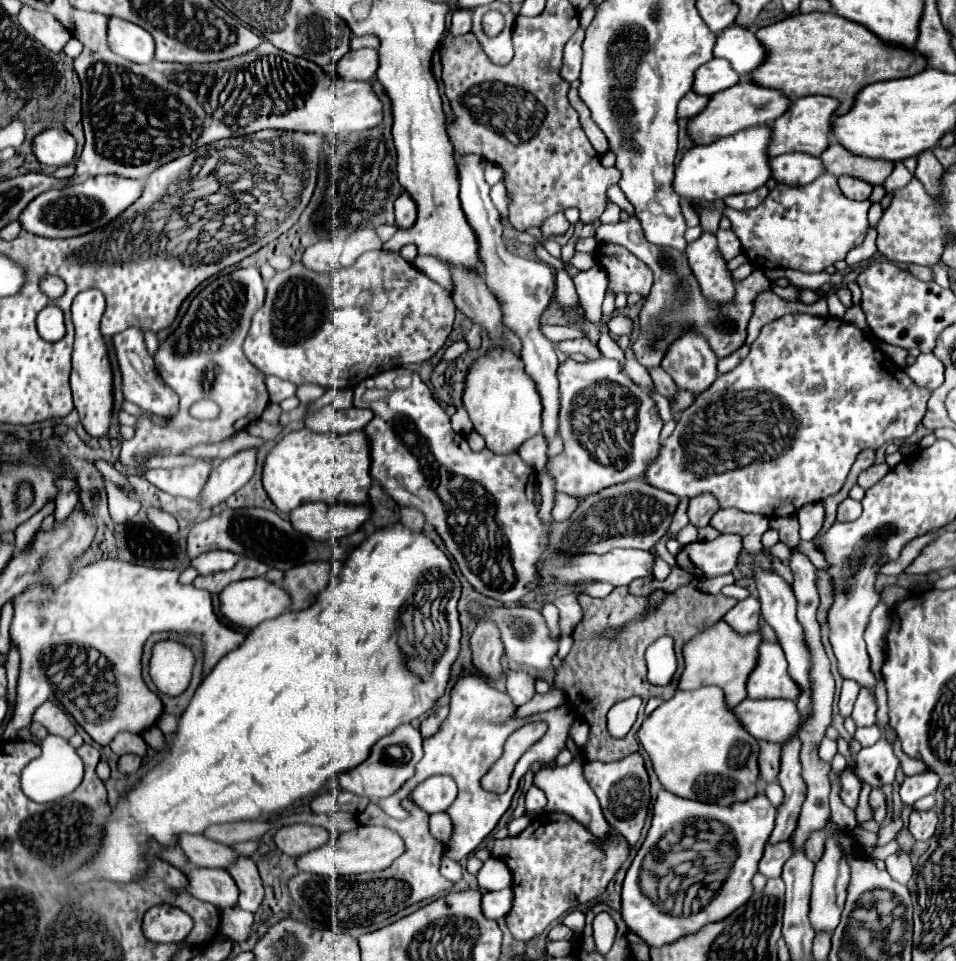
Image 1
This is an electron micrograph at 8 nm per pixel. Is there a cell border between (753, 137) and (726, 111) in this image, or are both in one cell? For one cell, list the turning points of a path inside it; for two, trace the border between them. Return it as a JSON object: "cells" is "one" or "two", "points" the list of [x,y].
{"cells":"two","points":[[695,145],[713,144],[716,140],[726,136],[733,136],[736,132],[741,132],[746,130],[746,128],[769,124]]}

